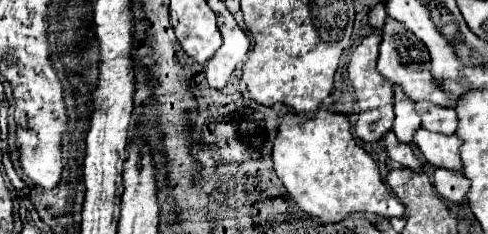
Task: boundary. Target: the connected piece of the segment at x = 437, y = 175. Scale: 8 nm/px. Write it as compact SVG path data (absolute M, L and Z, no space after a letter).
M436 168L434 170L434 188L444 200L460 202L470 188L470 180L462 174L462 170L458 174L454 174L452 170Z

